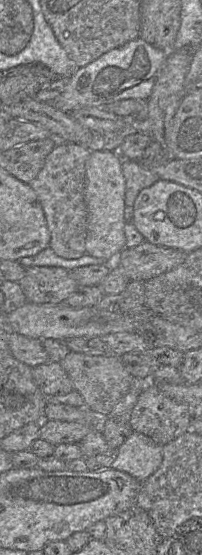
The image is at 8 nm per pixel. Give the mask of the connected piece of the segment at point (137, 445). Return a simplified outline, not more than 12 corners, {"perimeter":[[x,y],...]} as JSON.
{"perimeter":[[133,431],[111,468],[143,483],[158,470],[163,446]]}

